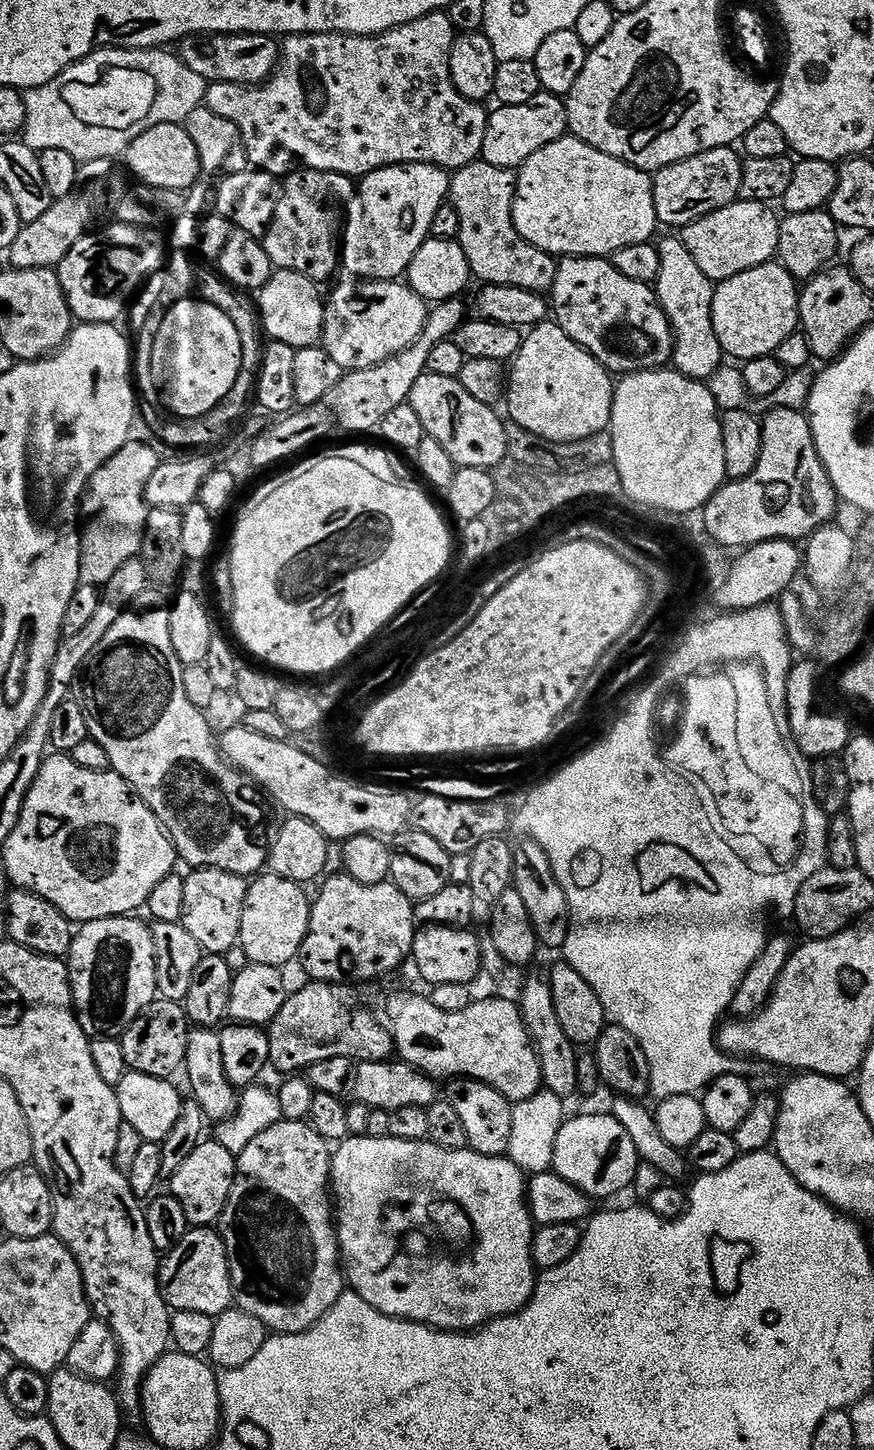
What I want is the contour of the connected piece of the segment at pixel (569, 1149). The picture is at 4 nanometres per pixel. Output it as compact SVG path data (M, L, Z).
M586 1112L586 1115L574 1120L567 1119L559 1128L551 1169L566 1183L592 1198L602 1200L628 1190L641 1163L642 1156L637 1145L617 1118L611 1113Z

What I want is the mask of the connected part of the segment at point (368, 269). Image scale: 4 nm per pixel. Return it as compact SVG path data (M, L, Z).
M420 164L417 166L402 166L395 169L380 169L374 174L373 180L361 181L358 193L365 198L369 208L369 234L368 250L362 258L348 258L340 260L343 269L354 275L354 278L370 278L376 272L377 280L393 280L396 278L392 272L399 272L404 276L400 268L407 273L406 267L412 265L414 255L418 254L416 244L420 240L427 242L424 232L433 235L428 229L428 220L433 220L433 212L436 204L441 204L440 196L449 199L449 190L444 187L444 179L449 176L445 169L436 167L435 164Z

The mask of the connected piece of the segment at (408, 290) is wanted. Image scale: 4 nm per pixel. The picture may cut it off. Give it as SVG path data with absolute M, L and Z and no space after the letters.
M407 283L401 288L380 288L380 304L368 304L368 308L360 308L360 312L348 312L348 336L336 344L332 340L332 355L340 360L338 366L352 364L348 370L352 374L361 374L372 368L379 369L380 365L389 363L396 348L404 348L408 340L416 340L420 336L420 326L424 324L424 303L419 294Z

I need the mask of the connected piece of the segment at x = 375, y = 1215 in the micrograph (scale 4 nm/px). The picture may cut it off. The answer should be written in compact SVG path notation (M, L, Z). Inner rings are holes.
M370 1134L345 1137L346 1140L341 1142L333 1154L330 1164L328 1190L332 1201L337 1244L340 1247L342 1266L349 1287L359 1295L364 1296L378 1311L417 1322L436 1320L436 1316L440 1316L440 1312L448 1312L448 1324L452 1324L452 1320L480 1320L480 1316L484 1316L484 1312L504 1312L504 1308L516 1308L516 1304L496 1304L496 1300L504 1300L504 1296L512 1296L512 1292L520 1292L520 1300L531 1300L534 1291L532 1239L535 1236L536 1227L533 1224L533 1209L531 1205L528 1206L528 1196L524 1184L525 1173L519 1170L516 1164L505 1155L486 1156L465 1146L451 1149L447 1153L448 1168L438 1173L436 1180L425 1181L418 1178L416 1173L410 1173L405 1166L428 1170L441 1160L442 1155L444 1155L443 1148L425 1137L400 1139L389 1134L383 1134L380 1138L374 1137Z

